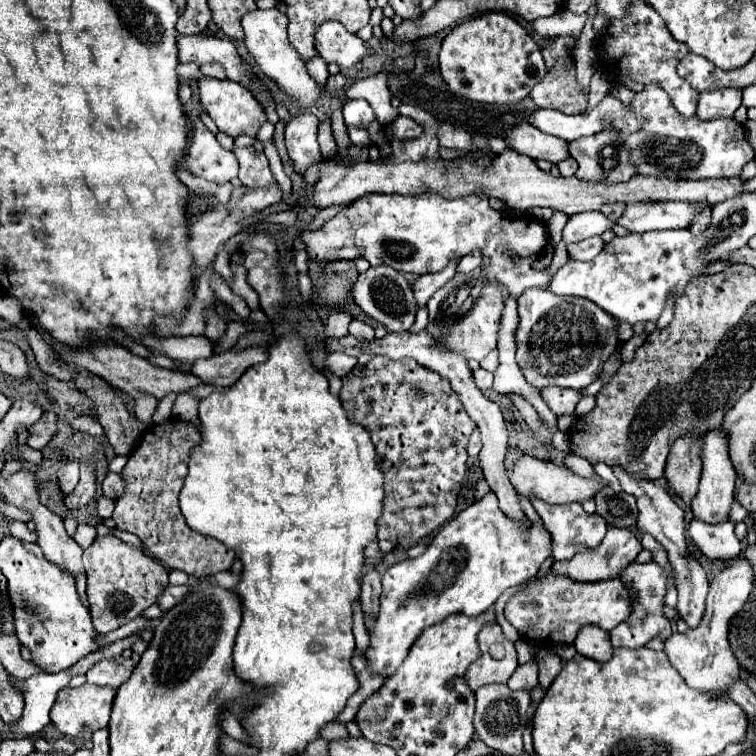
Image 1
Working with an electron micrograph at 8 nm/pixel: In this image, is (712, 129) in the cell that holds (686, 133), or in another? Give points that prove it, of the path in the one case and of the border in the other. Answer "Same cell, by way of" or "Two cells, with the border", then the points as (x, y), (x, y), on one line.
Same cell, by way of (705, 136)

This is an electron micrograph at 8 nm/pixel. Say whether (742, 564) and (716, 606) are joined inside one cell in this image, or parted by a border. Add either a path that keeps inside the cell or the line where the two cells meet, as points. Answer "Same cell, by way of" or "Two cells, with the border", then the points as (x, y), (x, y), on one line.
Same cell, by way of (736, 587)

